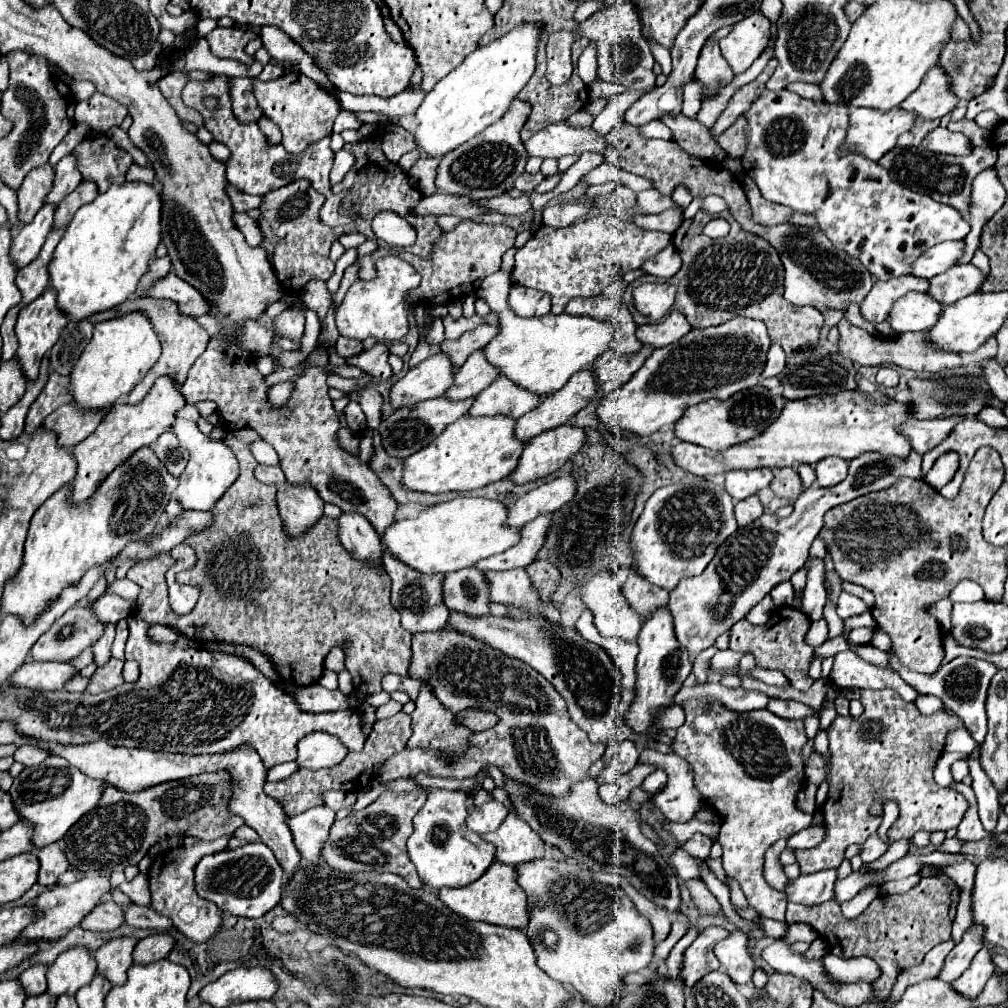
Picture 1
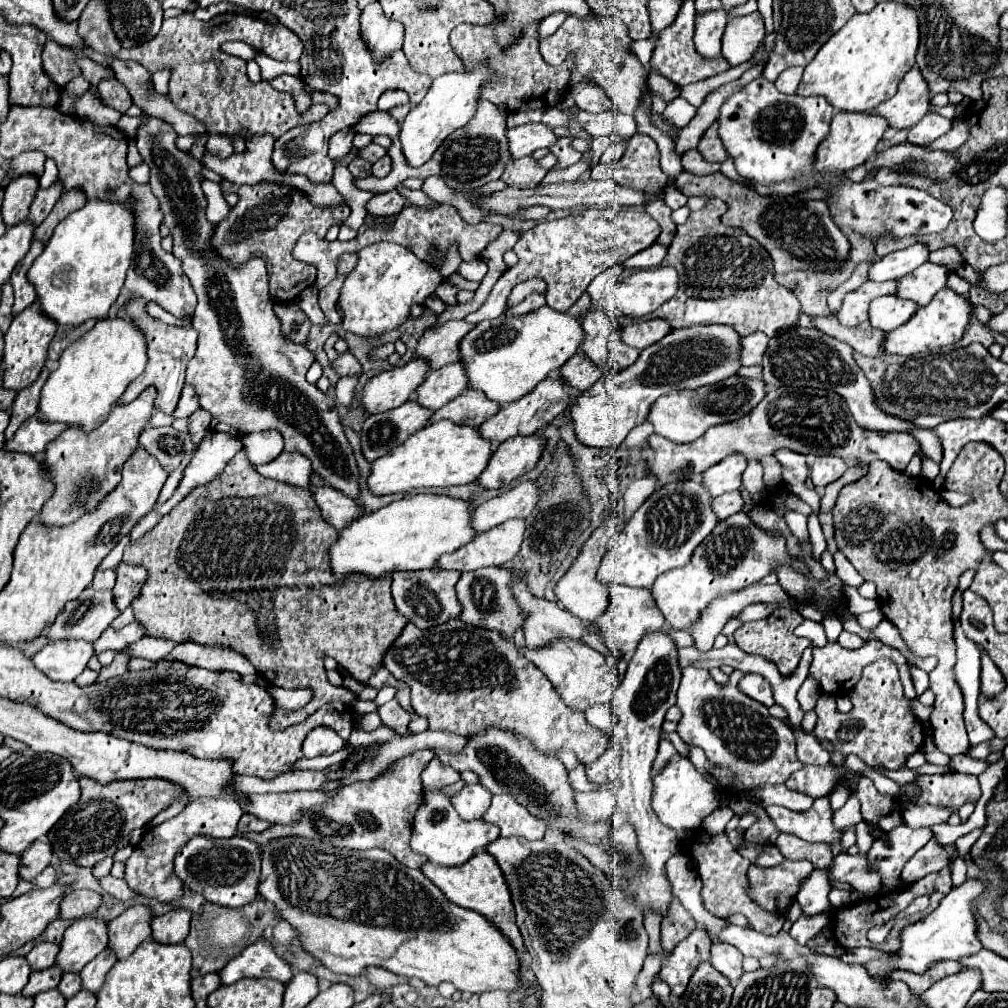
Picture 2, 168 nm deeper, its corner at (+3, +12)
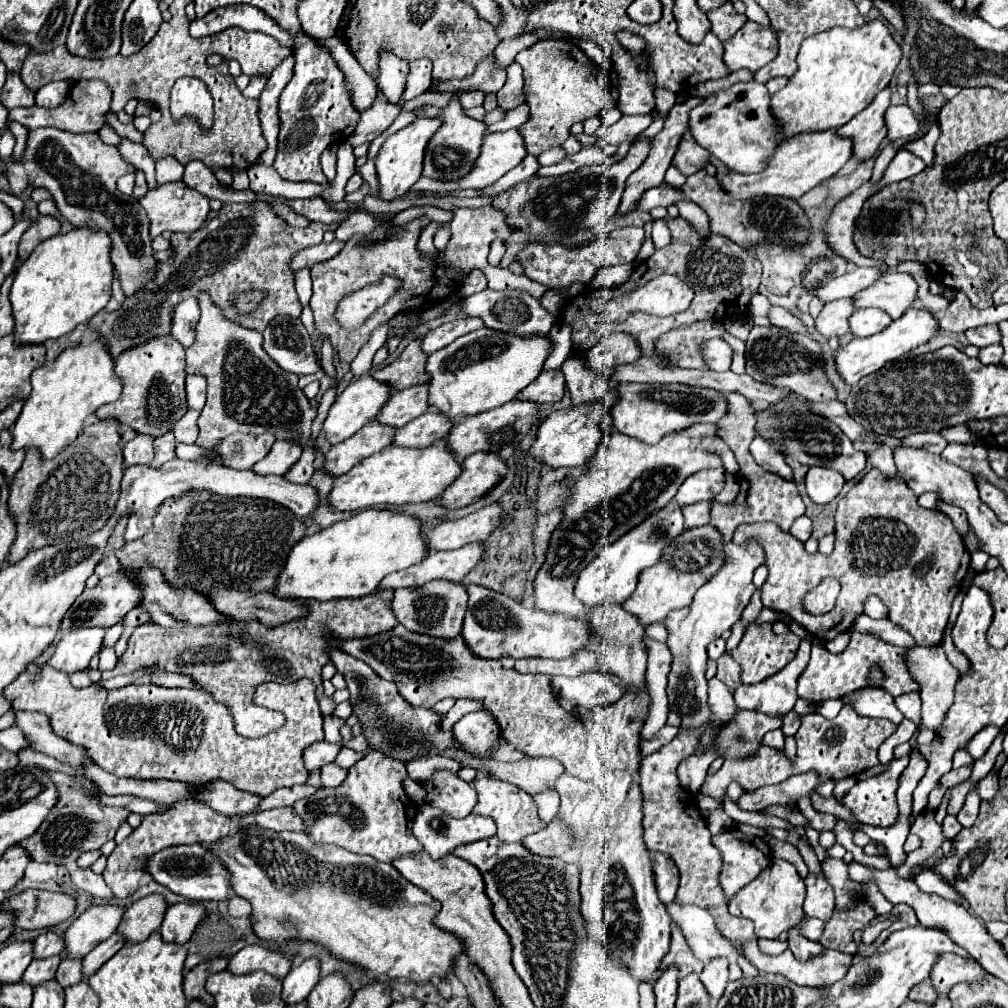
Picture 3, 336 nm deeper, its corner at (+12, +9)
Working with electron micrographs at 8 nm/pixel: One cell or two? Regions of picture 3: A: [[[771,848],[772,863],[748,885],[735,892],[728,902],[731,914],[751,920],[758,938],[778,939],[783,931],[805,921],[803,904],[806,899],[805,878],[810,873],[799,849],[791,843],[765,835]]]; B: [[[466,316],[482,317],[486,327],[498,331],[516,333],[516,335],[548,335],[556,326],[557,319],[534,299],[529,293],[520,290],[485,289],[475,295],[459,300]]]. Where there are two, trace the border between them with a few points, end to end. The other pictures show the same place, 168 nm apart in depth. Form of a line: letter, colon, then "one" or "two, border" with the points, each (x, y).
A: two, border (773, 857), (780, 857), (790, 862), (795, 867), (797, 873), (804, 878)
B: one

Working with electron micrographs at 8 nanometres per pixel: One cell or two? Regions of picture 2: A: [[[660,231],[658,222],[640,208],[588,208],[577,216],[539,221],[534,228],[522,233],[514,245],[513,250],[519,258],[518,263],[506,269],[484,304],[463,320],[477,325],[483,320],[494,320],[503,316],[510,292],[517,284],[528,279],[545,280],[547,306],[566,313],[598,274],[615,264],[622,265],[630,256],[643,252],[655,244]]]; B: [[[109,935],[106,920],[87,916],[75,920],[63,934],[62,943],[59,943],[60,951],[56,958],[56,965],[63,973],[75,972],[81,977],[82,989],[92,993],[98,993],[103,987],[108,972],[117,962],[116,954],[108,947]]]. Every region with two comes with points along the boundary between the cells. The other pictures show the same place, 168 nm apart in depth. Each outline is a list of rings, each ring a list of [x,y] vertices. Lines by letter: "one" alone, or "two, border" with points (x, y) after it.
A: one
B: two, border (107, 947), (102, 949), (78, 972)

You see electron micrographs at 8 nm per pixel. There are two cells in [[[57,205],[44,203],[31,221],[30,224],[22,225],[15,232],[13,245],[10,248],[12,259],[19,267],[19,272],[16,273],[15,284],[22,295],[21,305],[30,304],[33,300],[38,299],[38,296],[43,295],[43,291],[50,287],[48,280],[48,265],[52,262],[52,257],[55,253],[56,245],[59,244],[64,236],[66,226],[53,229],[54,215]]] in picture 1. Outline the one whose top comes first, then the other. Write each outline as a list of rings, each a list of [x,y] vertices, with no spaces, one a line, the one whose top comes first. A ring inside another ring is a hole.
[[[44,203],[30,224],[22,225],[15,232],[13,245],[10,248],[12,259],[17,267],[30,264],[39,256],[39,251],[45,245],[47,235],[51,233],[57,205]]]
[[[66,226],[52,229],[51,233],[47,235],[45,245],[39,251],[39,256],[30,264],[22,266],[16,273],[15,284],[22,295],[21,305],[30,304],[33,300],[38,299],[38,296],[43,295],[46,288],[50,287],[48,265],[52,262],[56,245],[63,238],[65,230]]]

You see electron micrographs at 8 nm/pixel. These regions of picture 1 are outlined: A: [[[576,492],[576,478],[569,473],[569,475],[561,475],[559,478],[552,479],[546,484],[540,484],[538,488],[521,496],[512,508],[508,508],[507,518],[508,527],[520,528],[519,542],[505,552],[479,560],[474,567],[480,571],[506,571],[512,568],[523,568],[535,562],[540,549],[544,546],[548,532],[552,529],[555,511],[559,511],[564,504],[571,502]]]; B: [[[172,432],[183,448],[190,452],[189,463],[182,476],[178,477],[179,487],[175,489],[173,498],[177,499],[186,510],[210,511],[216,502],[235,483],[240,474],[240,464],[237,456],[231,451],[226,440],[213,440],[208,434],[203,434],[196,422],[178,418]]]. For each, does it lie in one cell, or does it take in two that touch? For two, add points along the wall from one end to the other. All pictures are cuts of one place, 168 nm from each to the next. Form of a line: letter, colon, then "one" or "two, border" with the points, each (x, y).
A: two, border (553, 513), (539, 514), (520, 528)
B: one

